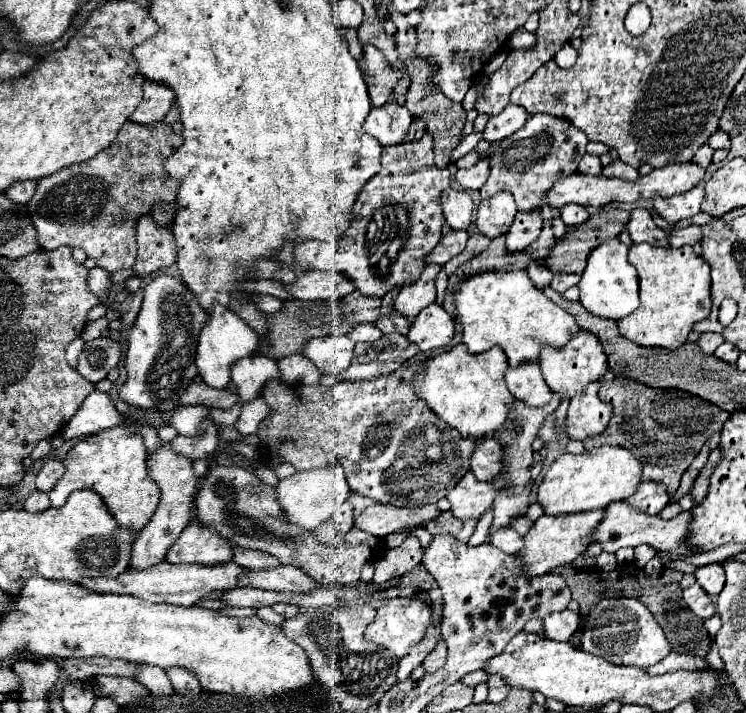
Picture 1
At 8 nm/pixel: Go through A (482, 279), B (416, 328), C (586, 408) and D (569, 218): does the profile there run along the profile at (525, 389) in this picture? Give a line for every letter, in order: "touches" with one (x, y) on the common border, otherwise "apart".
A: touches (522, 362)
B: apart
C: apart
D: apart

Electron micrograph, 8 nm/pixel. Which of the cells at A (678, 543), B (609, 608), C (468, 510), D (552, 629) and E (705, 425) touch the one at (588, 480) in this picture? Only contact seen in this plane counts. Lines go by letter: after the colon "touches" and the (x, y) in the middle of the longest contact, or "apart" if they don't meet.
A: touches (612, 502)
B: apart
C: apart
D: apart
E: touches (626, 449)

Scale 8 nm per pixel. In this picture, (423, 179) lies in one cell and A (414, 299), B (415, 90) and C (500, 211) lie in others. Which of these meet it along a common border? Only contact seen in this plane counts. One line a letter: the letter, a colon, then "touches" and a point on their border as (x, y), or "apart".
A: touches (417, 279)
B: touches (433, 152)
C: apart

